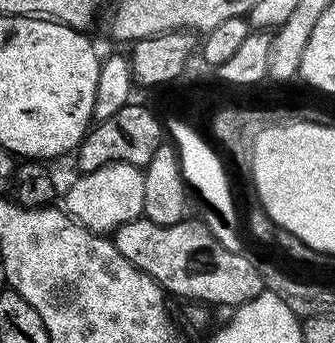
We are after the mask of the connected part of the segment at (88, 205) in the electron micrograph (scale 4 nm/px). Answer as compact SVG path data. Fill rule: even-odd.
M113 162L96 172L79 173L78 179L66 190L64 209L75 222L87 226L96 234L109 235L118 227L143 217L144 173L139 167Z

